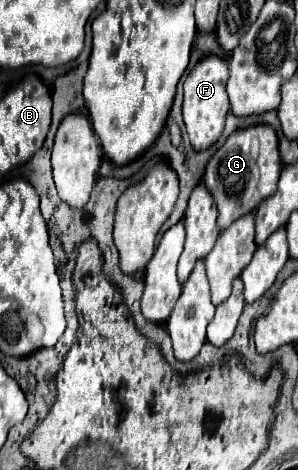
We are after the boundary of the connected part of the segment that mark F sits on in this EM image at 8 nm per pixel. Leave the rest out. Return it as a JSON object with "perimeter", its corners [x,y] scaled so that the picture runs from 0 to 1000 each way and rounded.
{"perimeter":[[[691,119],[678,123],[617,170],[617,264],[638,294],[638,306],[658,323],[678,323],[705,315],[752,277],[752,251],[772,238],[772,217],[758,200],[758,174],[765,174],[765,136],[738,119]]]}

